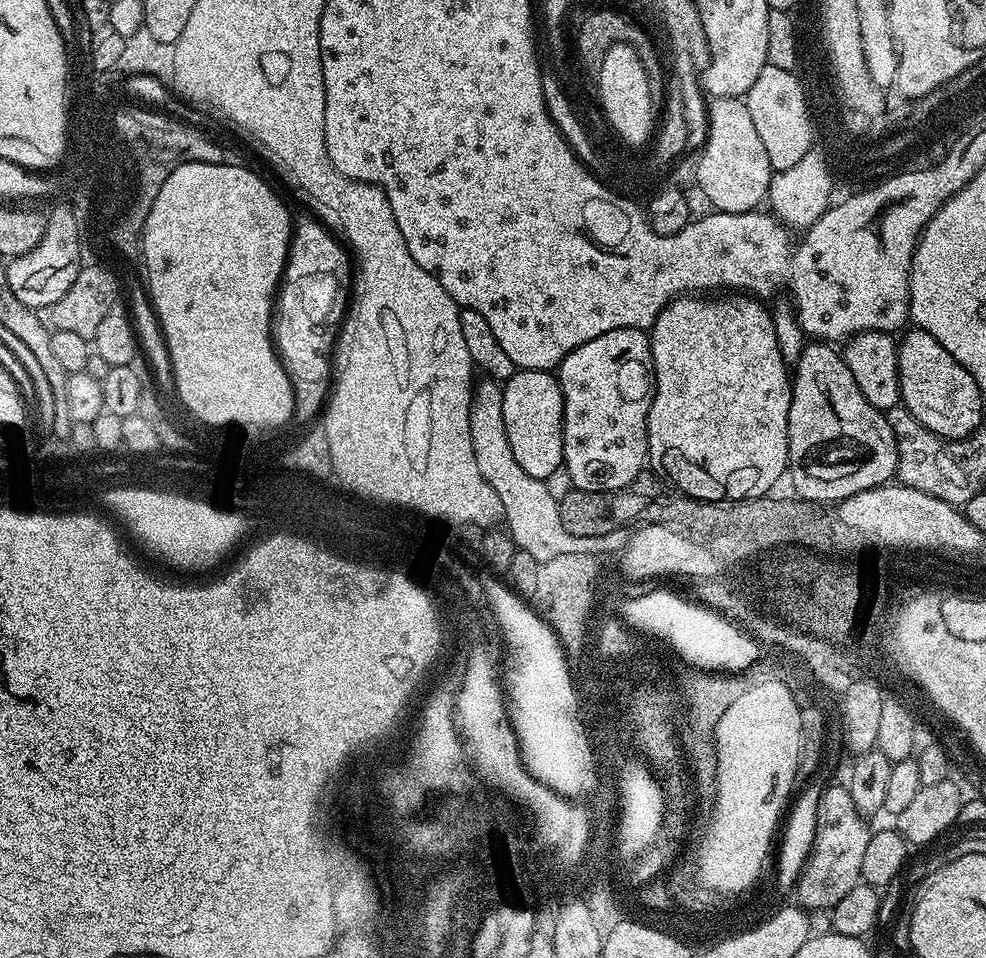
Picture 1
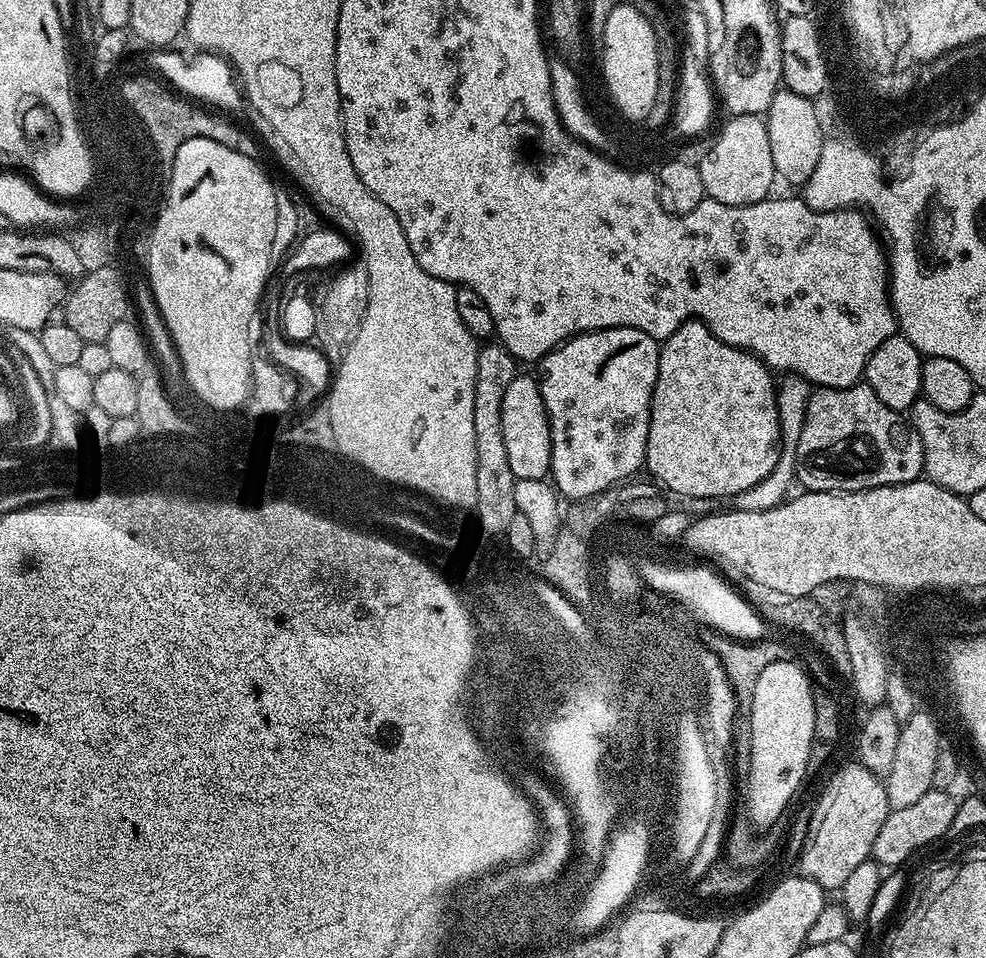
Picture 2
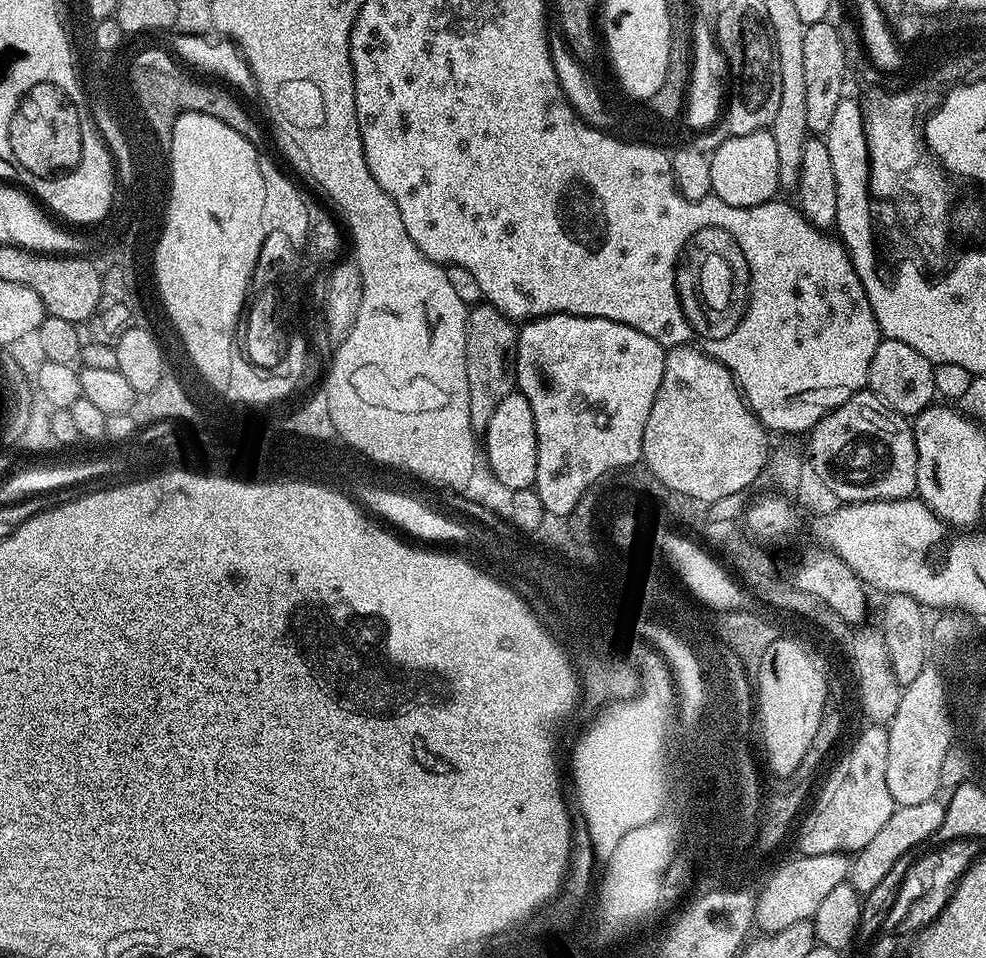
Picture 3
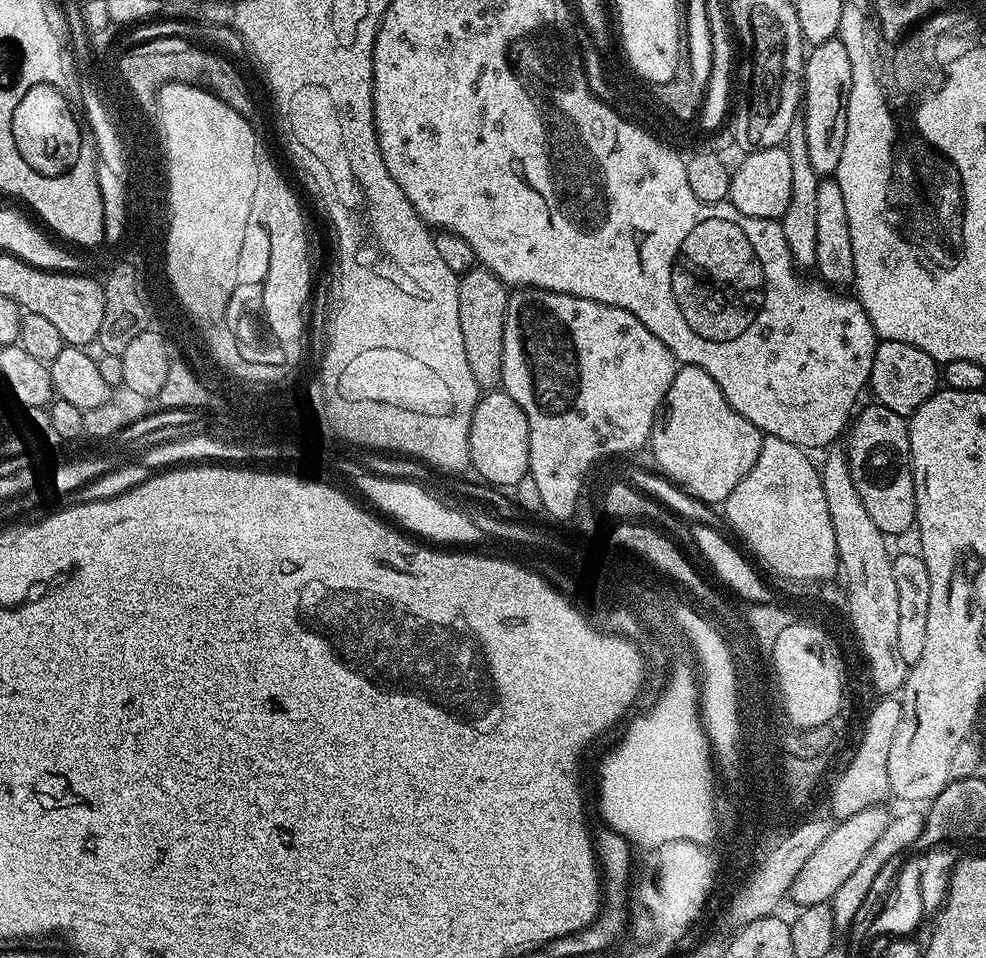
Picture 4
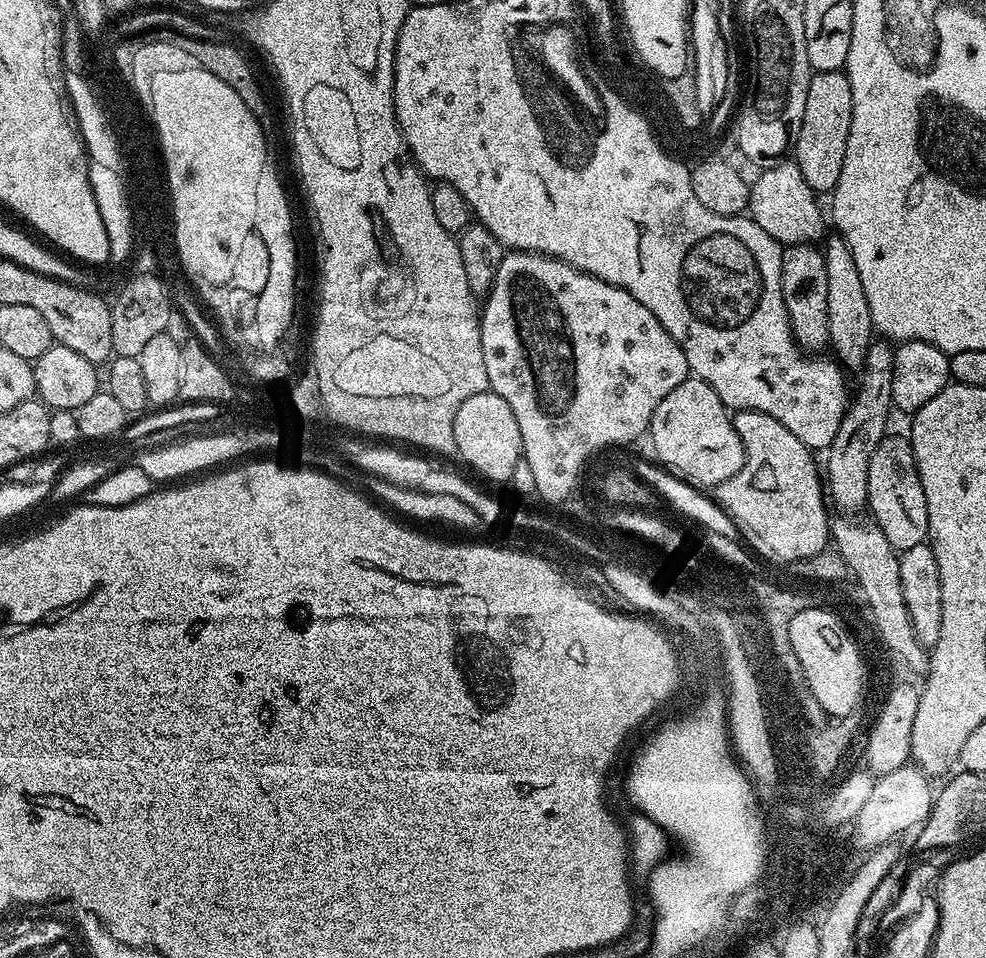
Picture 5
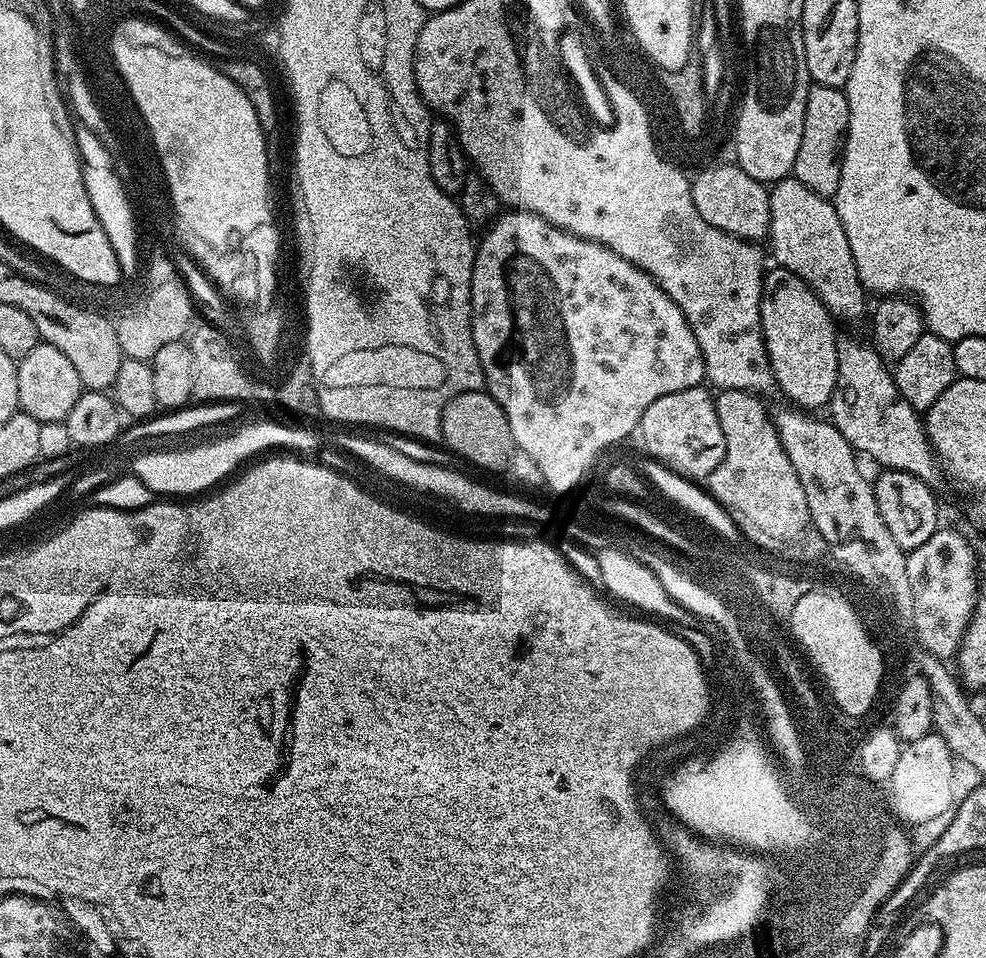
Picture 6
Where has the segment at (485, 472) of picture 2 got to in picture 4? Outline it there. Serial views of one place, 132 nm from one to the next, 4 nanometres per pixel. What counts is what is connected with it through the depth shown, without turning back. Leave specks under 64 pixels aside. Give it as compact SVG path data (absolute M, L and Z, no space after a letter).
M483 266L472 268L460 277L458 318L461 323L462 340L474 380L484 390L495 389L502 382L502 347L509 295L507 285Z

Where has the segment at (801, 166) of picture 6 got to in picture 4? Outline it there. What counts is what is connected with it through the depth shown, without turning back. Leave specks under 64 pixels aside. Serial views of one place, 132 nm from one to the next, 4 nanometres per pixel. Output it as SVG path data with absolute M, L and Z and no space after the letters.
M839 38L815 45L807 53L804 62L802 119L806 130L806 151L810 154L810 166L814 166L814 170L821 178L828 178L835 174L838 170L838 162L842 158L842 146L846 146L846 110L851 81L850 58L846 54L846 46L842 46Z

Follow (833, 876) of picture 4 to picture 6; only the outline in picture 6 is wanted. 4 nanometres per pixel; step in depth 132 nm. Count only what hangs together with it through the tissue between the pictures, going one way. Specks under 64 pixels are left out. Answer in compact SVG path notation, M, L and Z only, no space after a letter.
M938 734L909 740L901 747L898 766L894 766L894 774L886 784L892 795L890 808L898 821L913 826L936 818L953 807L949 789L950 774L954 771L952 763L952 752Z

